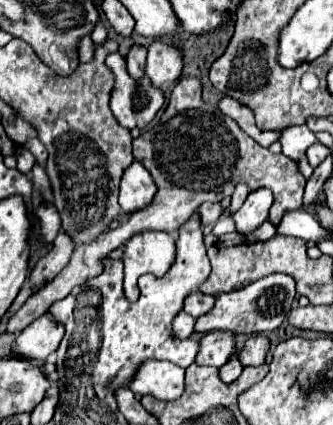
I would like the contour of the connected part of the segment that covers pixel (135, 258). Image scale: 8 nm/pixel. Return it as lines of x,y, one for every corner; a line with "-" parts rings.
141,232
125,242
125,296
129,302
139,300
137,278
141,274
165,274
175,262
175,236
169,232

